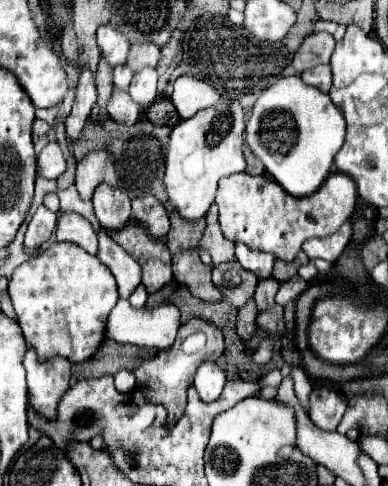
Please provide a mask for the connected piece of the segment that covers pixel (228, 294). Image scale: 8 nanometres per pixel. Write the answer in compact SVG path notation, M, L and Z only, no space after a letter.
M236 260L214 266L212 280L220 288L222 296L230 300L236 308L244 306L254 296L258 284L256 274L244 270Z

